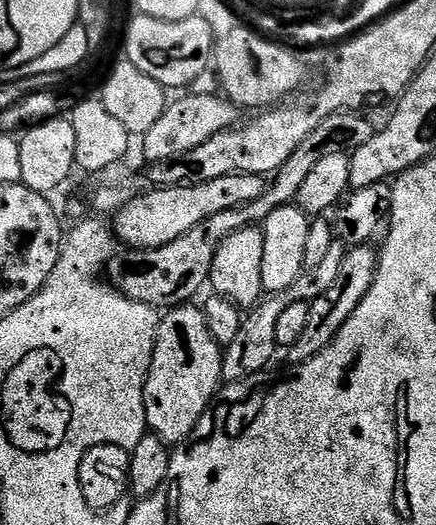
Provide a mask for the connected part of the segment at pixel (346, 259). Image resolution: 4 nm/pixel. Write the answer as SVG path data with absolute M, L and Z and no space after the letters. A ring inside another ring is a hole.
M366 245L348 248L343 257L343 266L339 268L331 289L327 289L327 293L323 293L323 297L319 297L314 303L309 304L307 326L303 328L299 341L295 341L295 345L288 348L287 351L293 365L300 365L306 363L308 359L318 358L323 349L327 349L336 341L339 329L343 329L343 325L349 320L351 313L355 313L359 301L363 301L363 297L367 297L367 289L371 289L371 285L375 281L379 258L378 252L374 248L372 251L371 247Z

